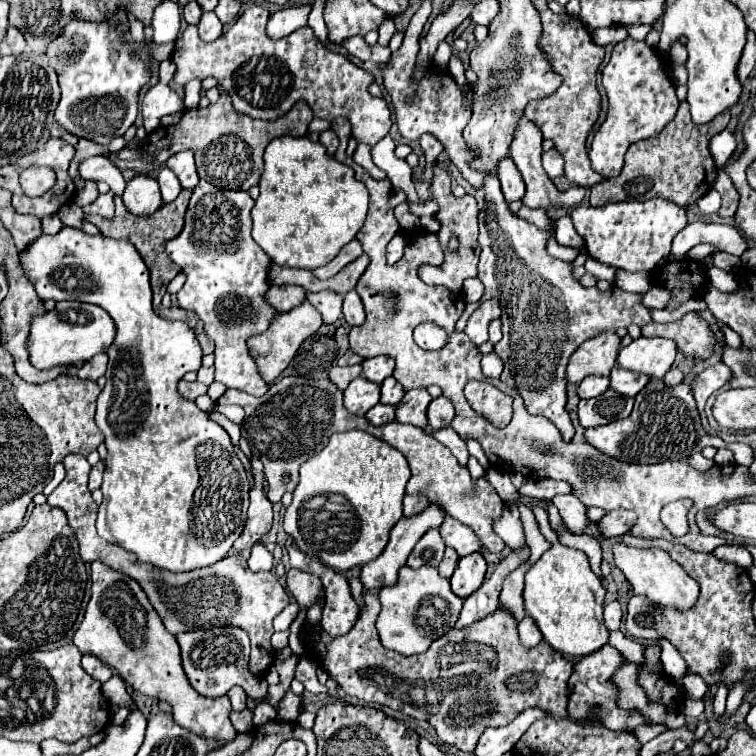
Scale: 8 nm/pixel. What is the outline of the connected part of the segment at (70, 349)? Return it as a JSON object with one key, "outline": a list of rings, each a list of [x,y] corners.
{"outline":[[[58,302],[56,310],[32,320],[28,344],[30,362],[40,370],[58,364],[82,366],[82,362],[88,362],[96,354],[106,352],[114,342],[114,334],[116,334],[114,320],[100,306],[84,302]]]}

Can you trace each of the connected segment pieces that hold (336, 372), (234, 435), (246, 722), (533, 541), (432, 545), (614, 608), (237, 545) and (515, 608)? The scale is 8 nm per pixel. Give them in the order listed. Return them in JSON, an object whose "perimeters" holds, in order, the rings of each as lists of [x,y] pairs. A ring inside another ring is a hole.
{"perimeters":[[[[356,364],[356,366],[346,366],[346,368],[340,368],[340,366],[332,366],[328,376],[330,380],[340,388],[340,390],[346,390],[346,386],[352,382],[352,378],[358,378],[362,374],[362,366]]],[[[213,412],[208,414],[208,416],[222,426],[229,434],[232,444],[239,447],[239,440],[241,438],[240,425],[230,421],[227,417],[219,412]]],[[[244,709],[243,711],[232,711],[230,713],[230,721],[232,722],[234,728],[238,733],[245,733],[252,728],[252,718],[253,712],[249,709]]],[[[517,503],[520,518],[524,529],[525,541],[530,548],[530,556],[526,562],[536,562],[540,556],[549,550],[552,544],[540,533],[536,519],[532,511],[521,503]]],[[[428,530],[414,546],[414,550],[408,556],[408,566],[410,568],[420,568],[420,566],[438,566],[442,556],[444,556],[444,540],[440,538],[438,530]]],[[[610,602],[604,606],[604,624],[608,630],[618,630],[620,618],[622,618],[622,610],[620,610],[618,602]]],[[[258,458],[252,460],[252,470],[256,478],[256,488],[250,490],[248,522],[240,537],[233,544],[233,548],[238,552],[251,549],[272,526],[272,504],[262,494],[262,464]]],[[[522,564],[514,572],[510,572],[504,580],[502,592],[500,592],[500,608],[506,608],[508,614],[514,614],[514,620],[522,620],[526,616],[524,606],[522,606],[522,590],[524,590],[524,574],[528,566]]]]}

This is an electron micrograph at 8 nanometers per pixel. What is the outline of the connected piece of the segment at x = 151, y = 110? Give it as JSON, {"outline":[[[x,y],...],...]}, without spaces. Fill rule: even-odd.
{"outline":[[[164,60],[160,64],[158,76],[160,76],[158,84],[152,86],[146,92],[144,102],[142,102],[142,116],[144,116],[146,134],[152,134],[154,130],[158,130],[158,124],[160,124],[162,116],[184,108],[184,104],[178,98],[178,94],[170,88],[170,80],[174,76],[174,62],[172,60]]]}

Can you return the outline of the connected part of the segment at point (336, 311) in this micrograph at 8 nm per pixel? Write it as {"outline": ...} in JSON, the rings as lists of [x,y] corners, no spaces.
{"outline":[[[316,292],[308,294],[308,302],[314,304],[314,308],[322,314],[326,324],[336,322],[342,316],[342,296],[336,292]]]}

